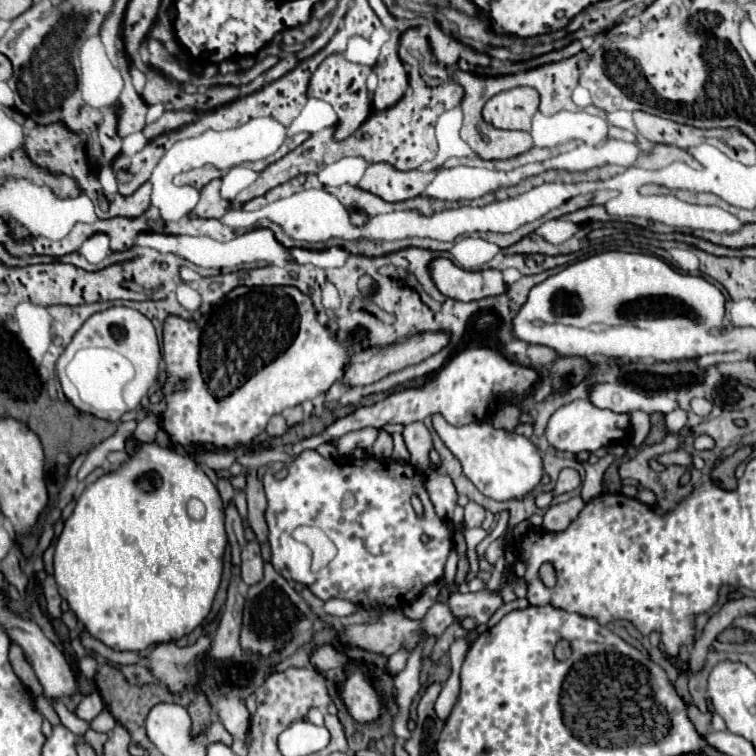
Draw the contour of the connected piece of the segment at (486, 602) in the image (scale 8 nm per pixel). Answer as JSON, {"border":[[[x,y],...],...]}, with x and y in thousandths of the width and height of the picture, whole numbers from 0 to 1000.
{"border":[[[598,783],[590,794],[595,810],[603,817],[627,817],[632,825],[643,825],[648,815],[664,802],[664,791],[659,783],[627,783],[627,786],[611,786],[611,783]]]}

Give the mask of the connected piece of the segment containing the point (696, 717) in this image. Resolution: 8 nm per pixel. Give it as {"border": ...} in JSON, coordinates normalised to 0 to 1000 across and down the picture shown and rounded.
{"border":[[[918,931],[910,934],[910,950],[918,958],[918,963],[923,966],[923,971],[937,971],[937,958],[939,958],[939,944],[929,944]]]}

